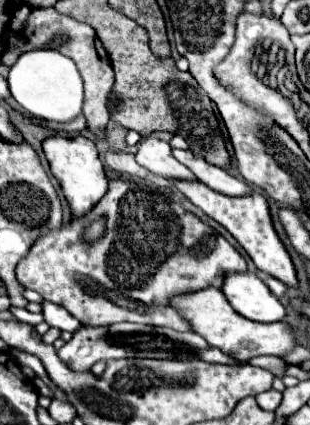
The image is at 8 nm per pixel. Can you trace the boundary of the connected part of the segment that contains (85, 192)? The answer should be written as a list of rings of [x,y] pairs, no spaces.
[[[50,135],[44,139],[42,143],[44,147],[44,155],[50,163],[50,169],[54,173],[54,177],[60,181],[62,191],[72,207],[72,215],[80,217],[84,215],[88,209],[92,209],[100,197],[104,195],[104,191],[108,189],[108,179],[104,173],[104,165],[98,159],[98,151],[96,145],[86,139],[86,137],[60,137],[60,135]]]

